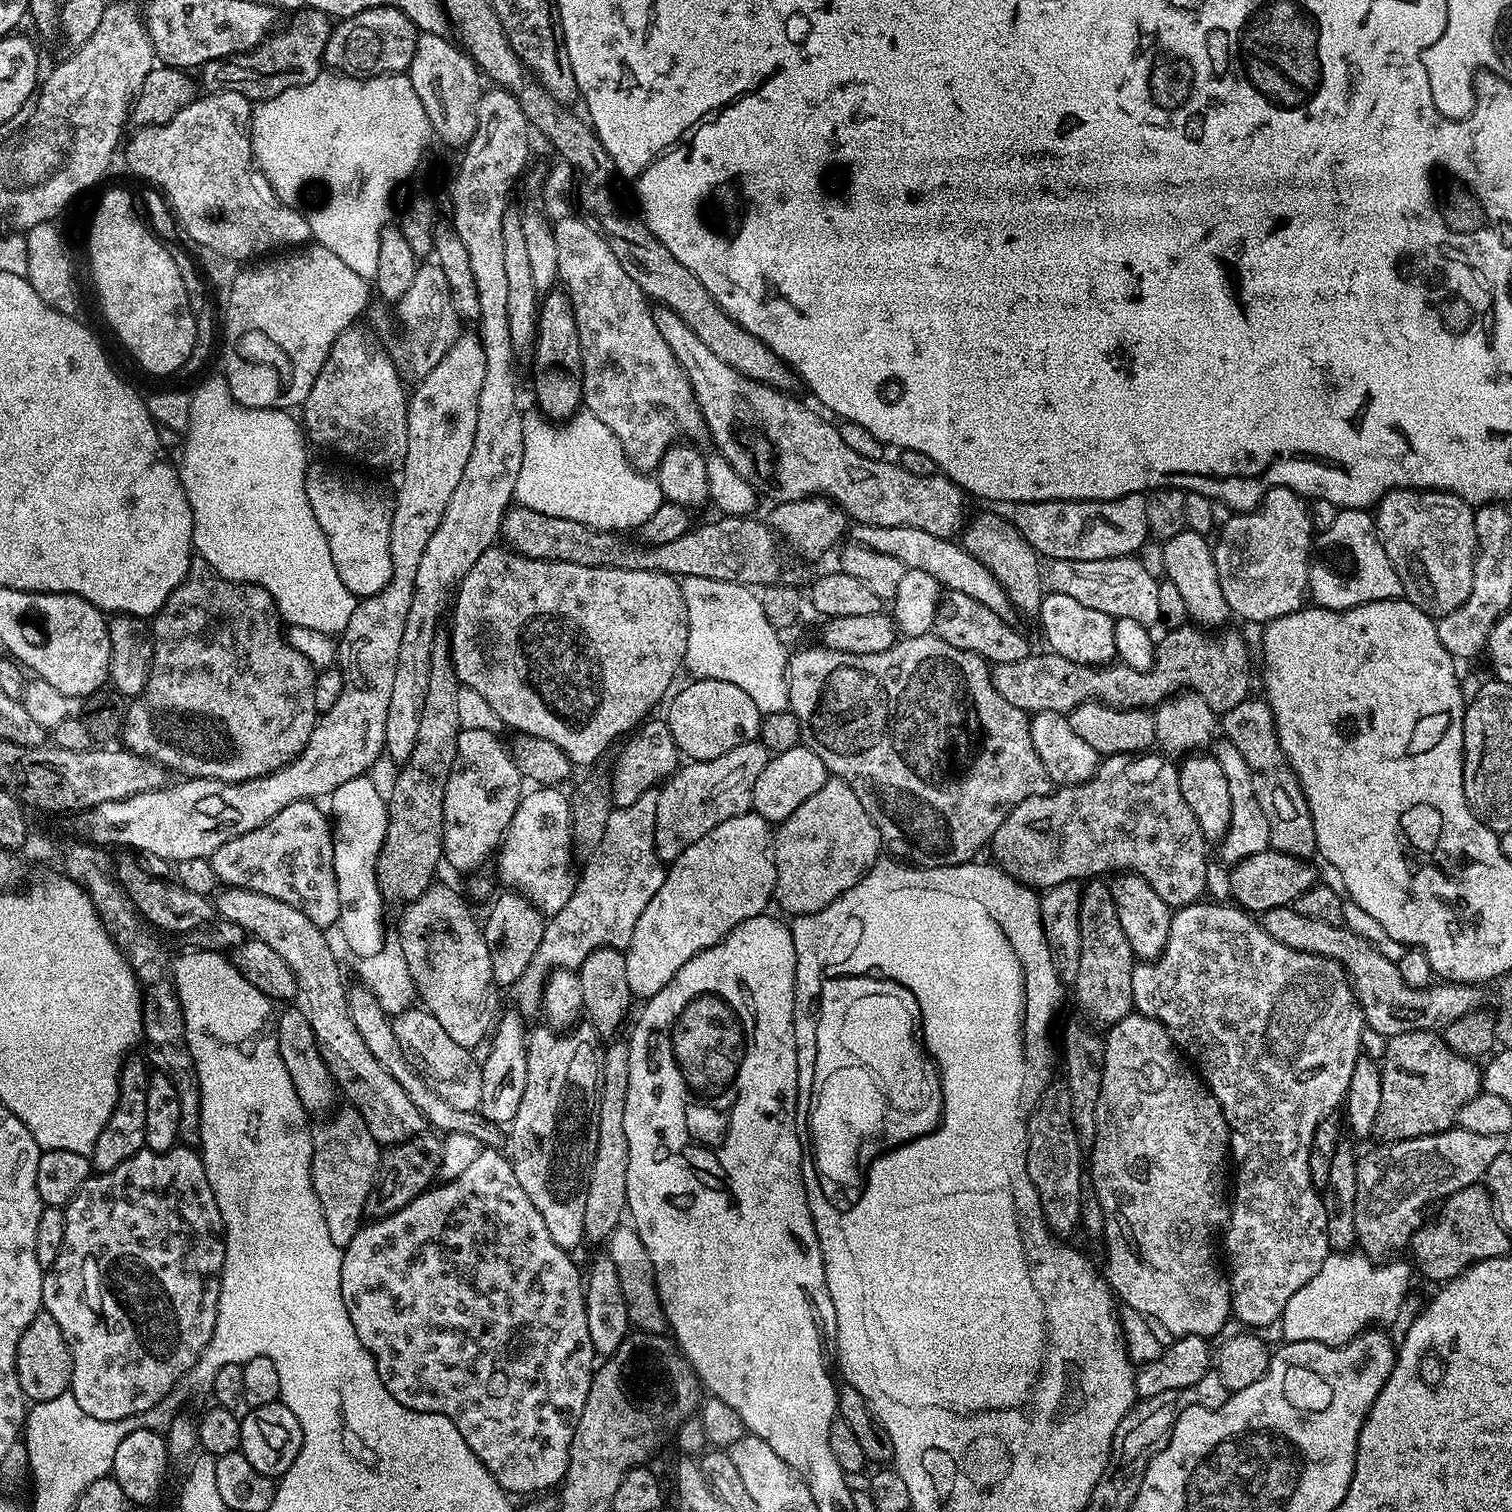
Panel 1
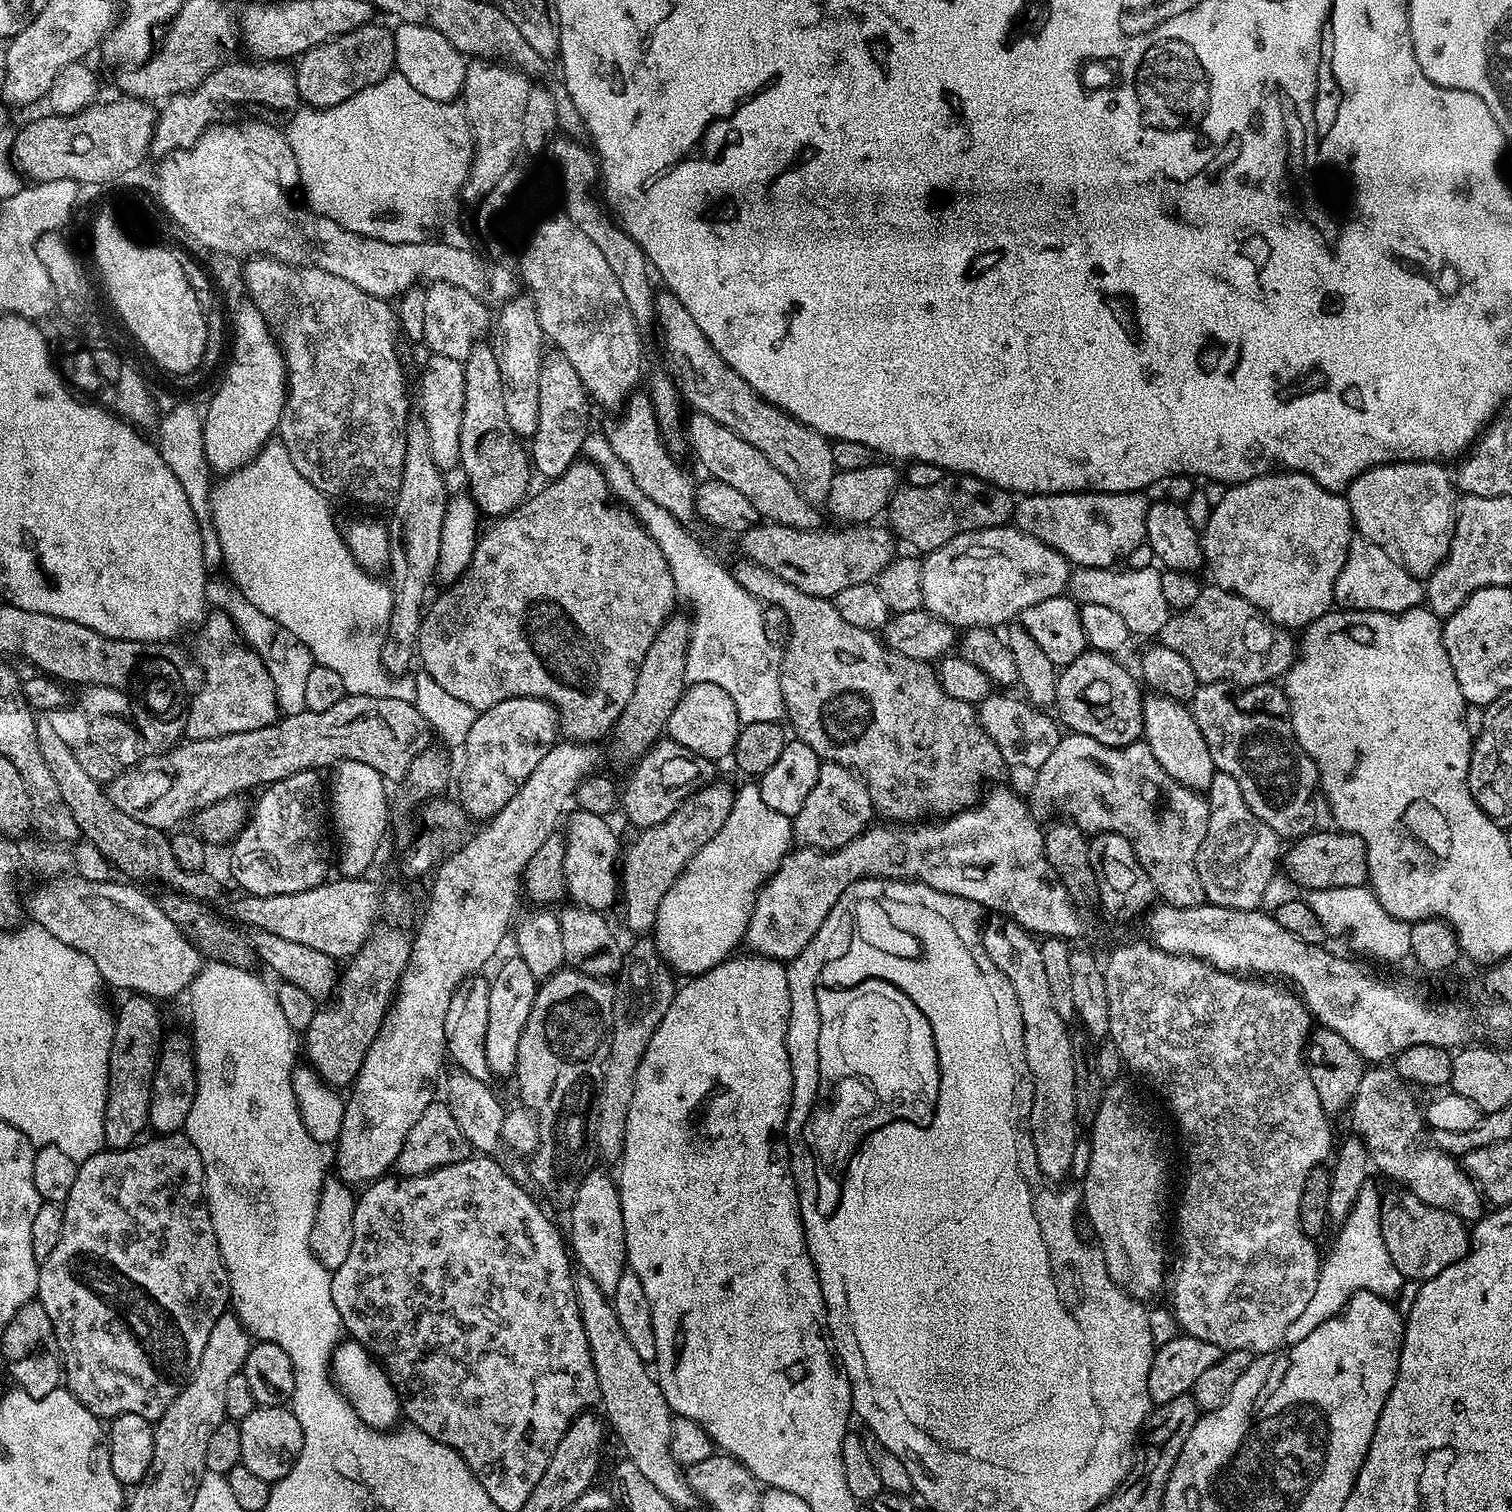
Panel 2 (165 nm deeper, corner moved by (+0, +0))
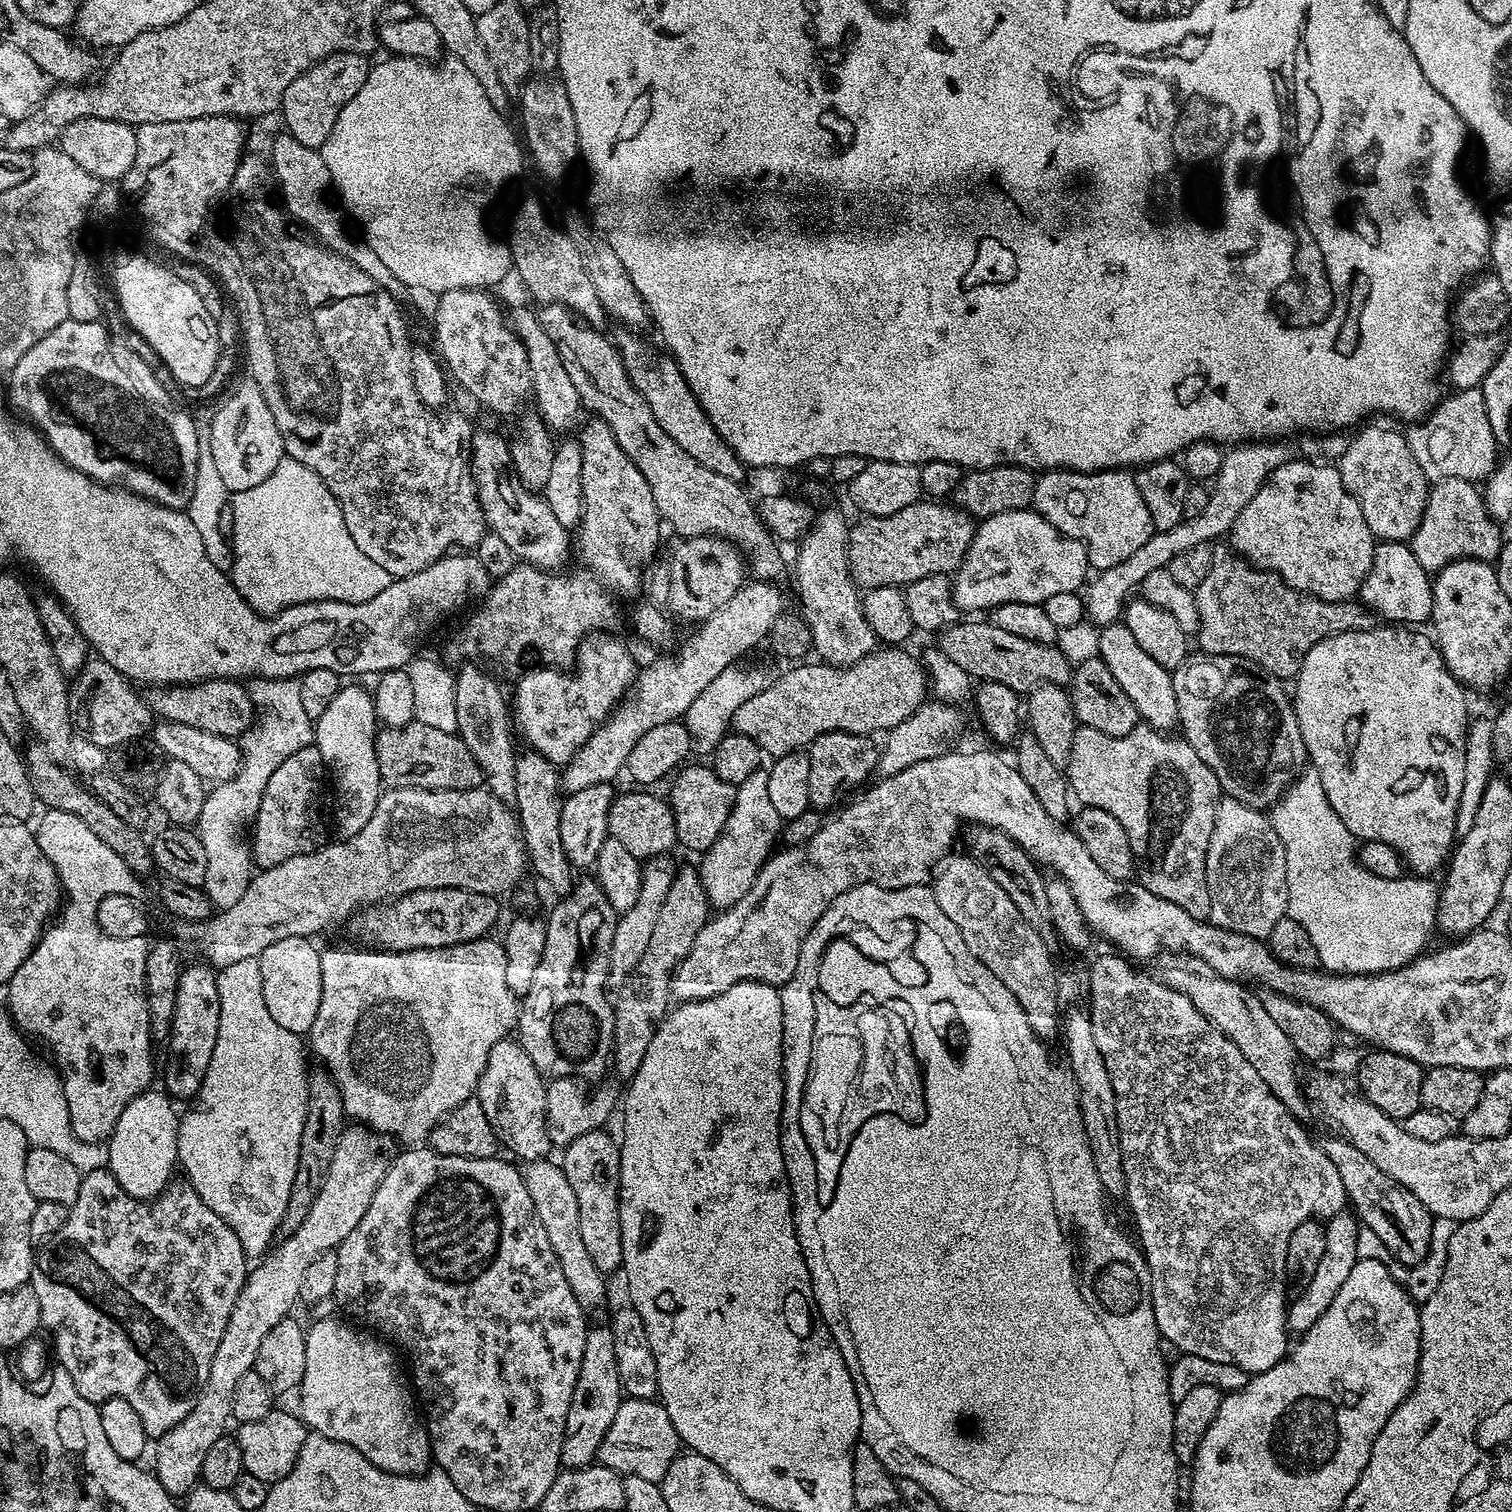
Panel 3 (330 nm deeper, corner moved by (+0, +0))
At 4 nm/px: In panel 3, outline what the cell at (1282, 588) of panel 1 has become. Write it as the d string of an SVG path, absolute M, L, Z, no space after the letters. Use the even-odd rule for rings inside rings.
M1289 458L1285 464L1275 468L1266 478L1262 490L1258 490L1258 494L1254 494L1254 498L1250 498L1250 502L1246 502L1246 507L1243 508L1242 514L1238 514L1238 518L1232 524L1230 547L1232 551L1237 552L1239 556L1243 556L1248 563L1253 564L1256 568L1267 568L1268 571L1281 576L1294 590L1308 592L1311 596L1317 596L1326 602L1339 602L1339 600L1353 599L1353 597L1359 593L1362 582L1374 562L1374 550L1376 549L1378 541L1376 537L1372 535L1370 526L1366 526L1366 518L1362 518L1362 506L1350 495L1346 490L1346 486L1342 486L1339 467L1332 465L1331 468L1331 466L1328 465L1331 463L1320 463L1324 464L1315 464L1312 460Z

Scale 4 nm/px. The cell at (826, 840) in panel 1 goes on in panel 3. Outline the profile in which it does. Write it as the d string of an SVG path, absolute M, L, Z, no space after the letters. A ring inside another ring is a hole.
M827 732L808 745L806 749L810 758L808 802L813 809L823 810L822 808L832 807L835 809L843 796L851 797L857 789L869 783L868 775L873 775L877 771L878 744L872 740L875 739L859 732Z

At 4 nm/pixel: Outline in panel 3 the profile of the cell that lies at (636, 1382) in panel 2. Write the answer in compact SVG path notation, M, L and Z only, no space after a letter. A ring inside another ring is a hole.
M551 1159L530 1160L523 1165L522 1171L526 1188L530 1190L530 1198L534 1202L534 1210L538 1214L538 1222L542 1222L542 1230L546 1230L546 1238L550 1238L550 1246L554 1246L554 1254L558 1254L558 1264L562 1266L562 1274L566 1274L566 1282L570 1282L570 1290L578 1298L578 1306L585 1310L600 1308L608 1296L606 1273L598 1270L586 1250L582 1229L578 1218L578 1198L570 1187L563 1167L559 1163L551 1164Z

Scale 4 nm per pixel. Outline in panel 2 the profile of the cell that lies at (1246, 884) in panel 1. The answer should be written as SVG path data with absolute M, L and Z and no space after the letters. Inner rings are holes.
M1313 830L1307 836L1301 836L1289 847L1292 848L1289 852L1287 849L1288 869L1286 872L1292 883L1301 889L1314 892L1327 888L1359 890L1365 887L1368 884L1368 859L1362 838L1351 836L1349 832L1339 830L1320 831Z

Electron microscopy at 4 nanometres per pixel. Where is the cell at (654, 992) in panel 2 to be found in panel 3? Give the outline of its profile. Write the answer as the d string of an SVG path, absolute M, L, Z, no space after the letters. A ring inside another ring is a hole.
M677 867L674 882L670 882L670 891L666 894L666 902L662 902L662 910L658 913L658 922L654 922L654 934L650 937L650 946L646 946L646 954L642 954L642 962L634 966L629 976L623 977L620 993L615 993L614 1038L610 1057L611 1071L616 1071L624 1082L638 1074L638 1066L642 1066L642 1058L646 1058L646 1049L650 1046L650 1038L654 1038L656 1025L668 1015L673 1003L672 975L694 946L694 938L698 938L698 930L710 918L708 895L702 886L702 878L695 867Z

